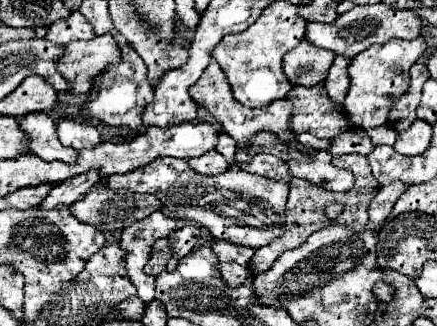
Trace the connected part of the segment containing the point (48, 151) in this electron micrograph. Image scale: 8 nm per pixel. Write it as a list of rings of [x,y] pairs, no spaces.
[[[29,113],[19,119],[23,129],[31,133],[31,153],[37,155],[43,161],[63,161],[63,163],[75,163],[79,153],[75,149],[63,147],[57,131],[55,121],[47,113]]]

